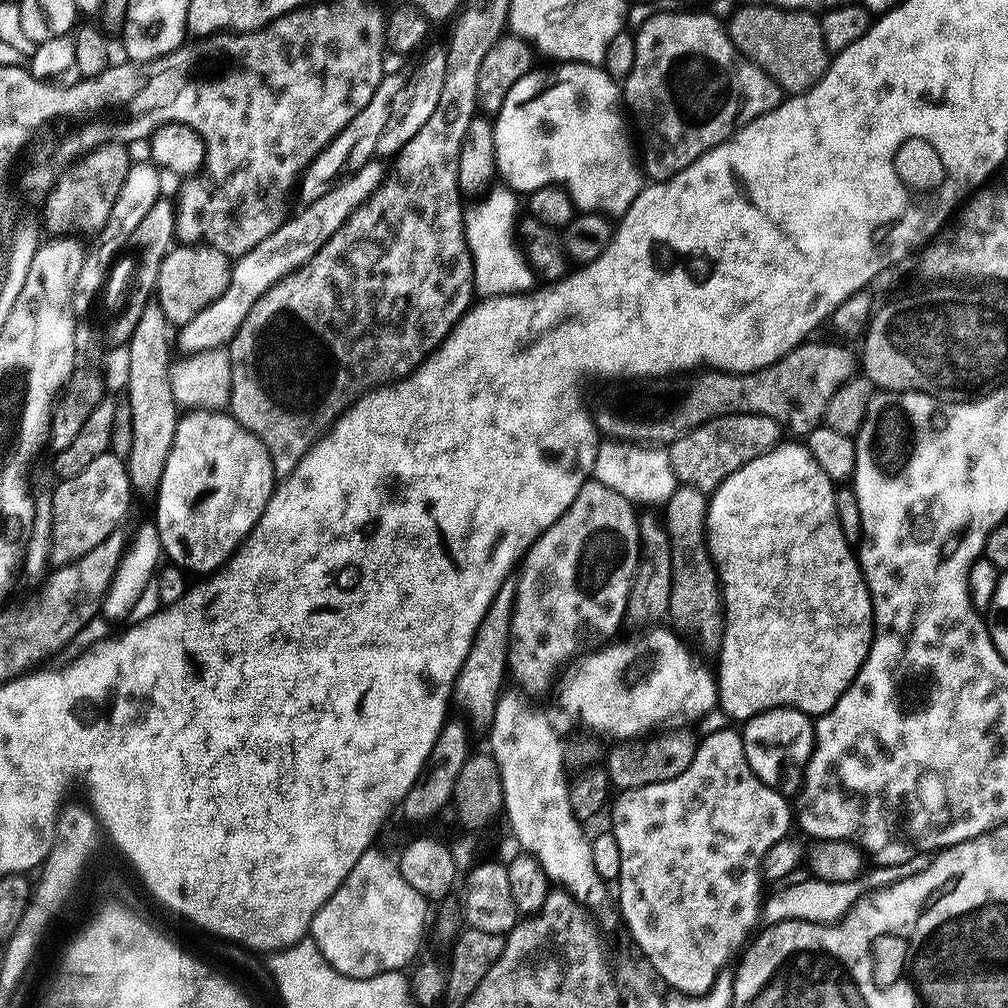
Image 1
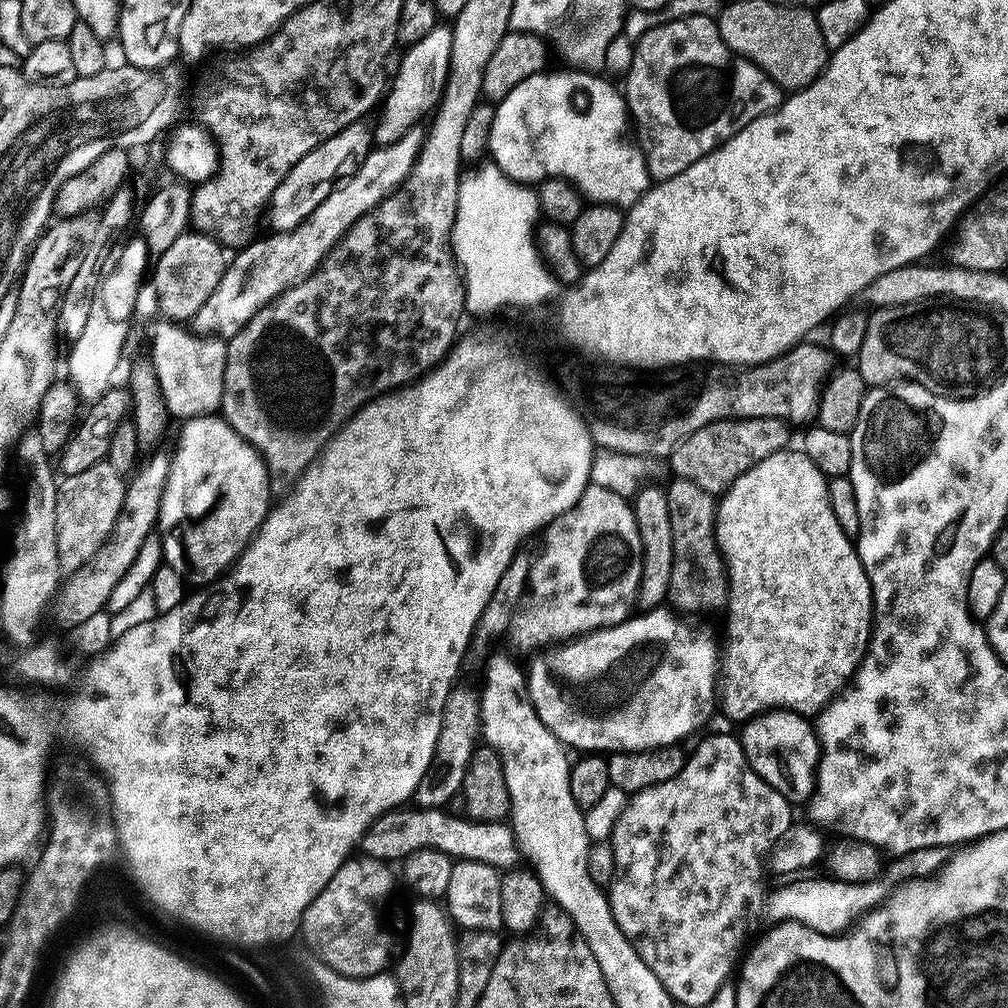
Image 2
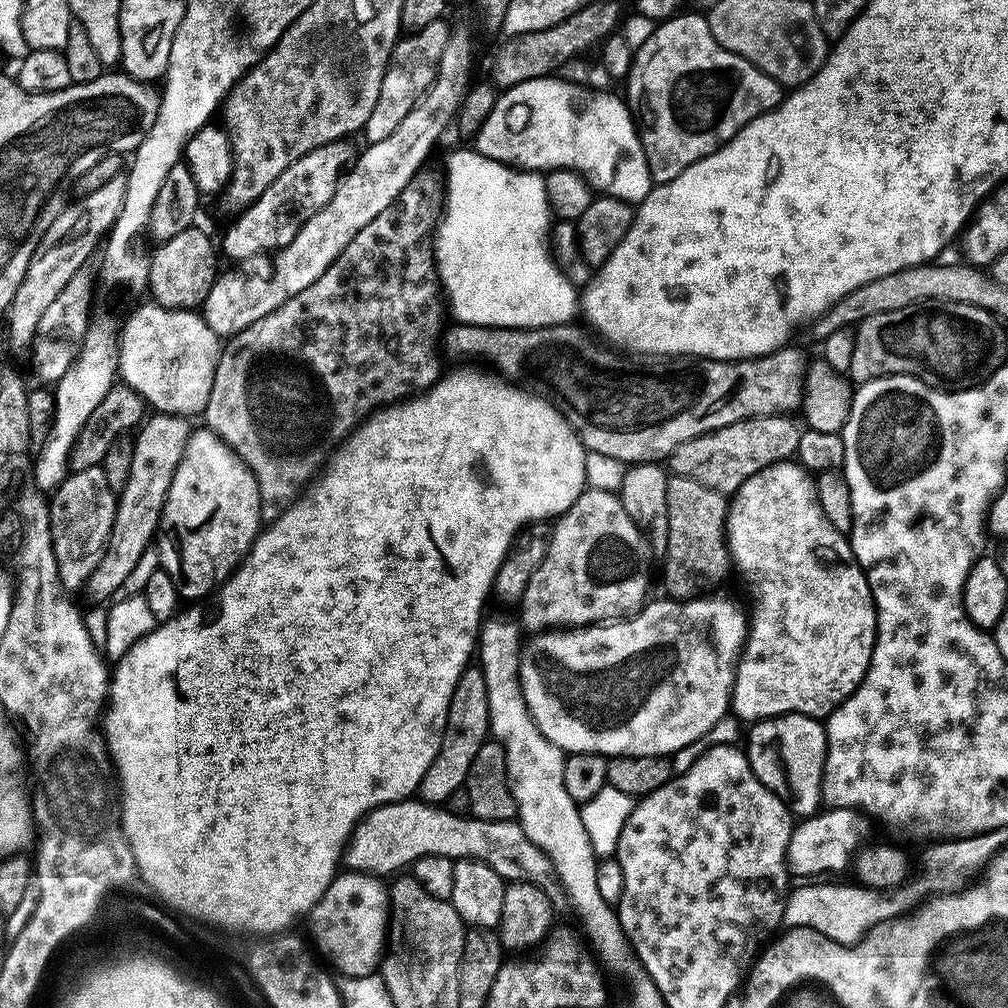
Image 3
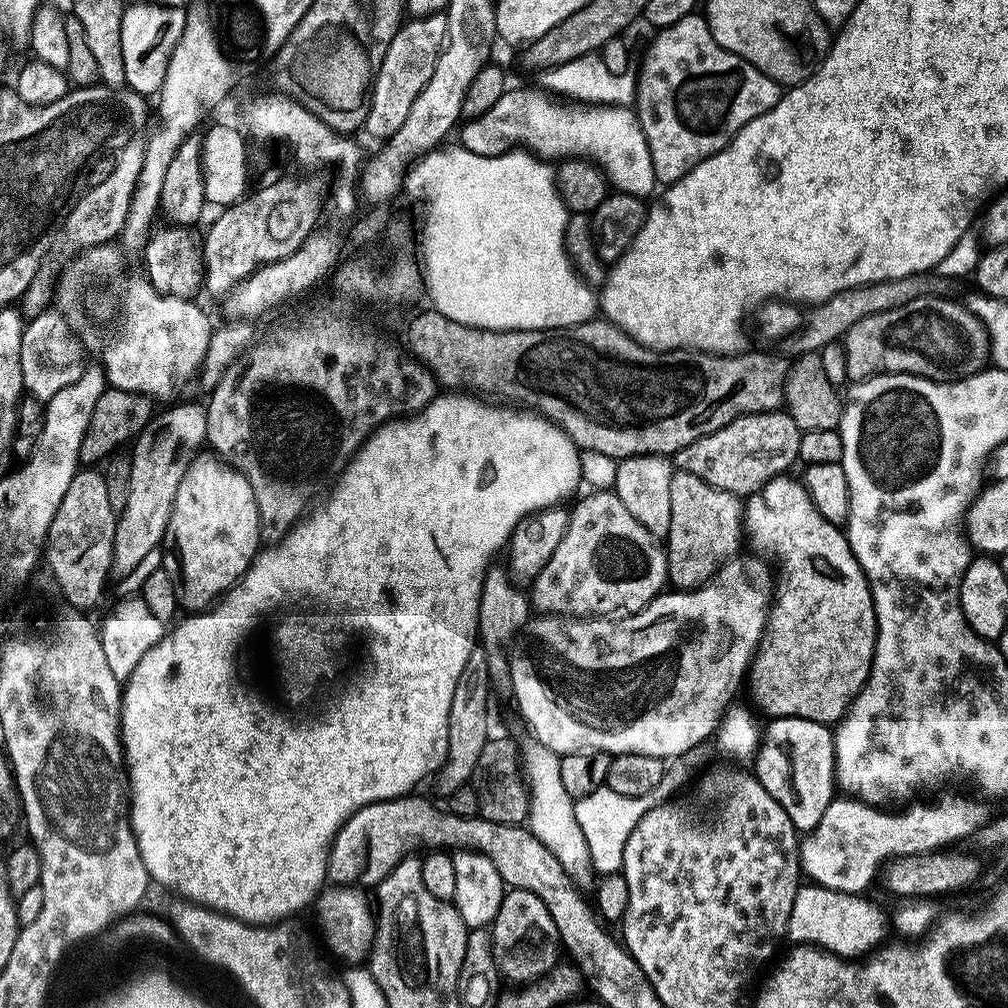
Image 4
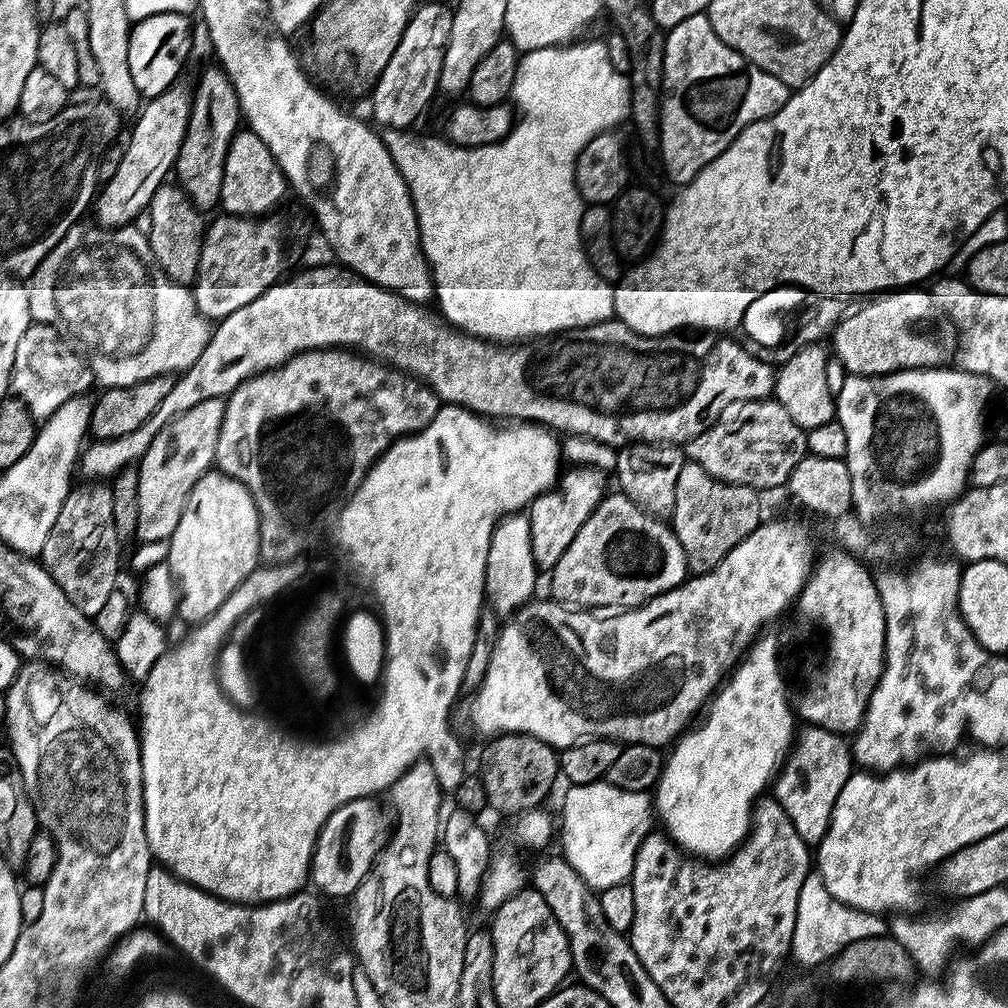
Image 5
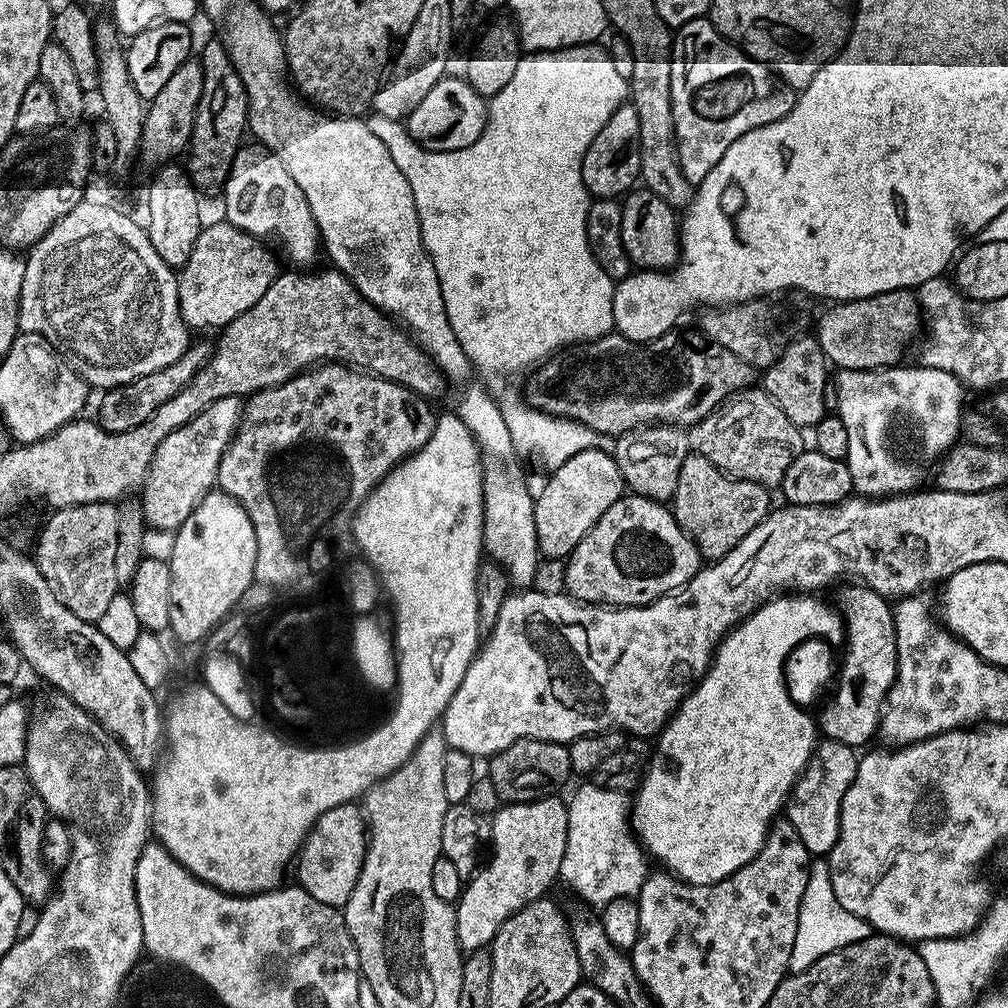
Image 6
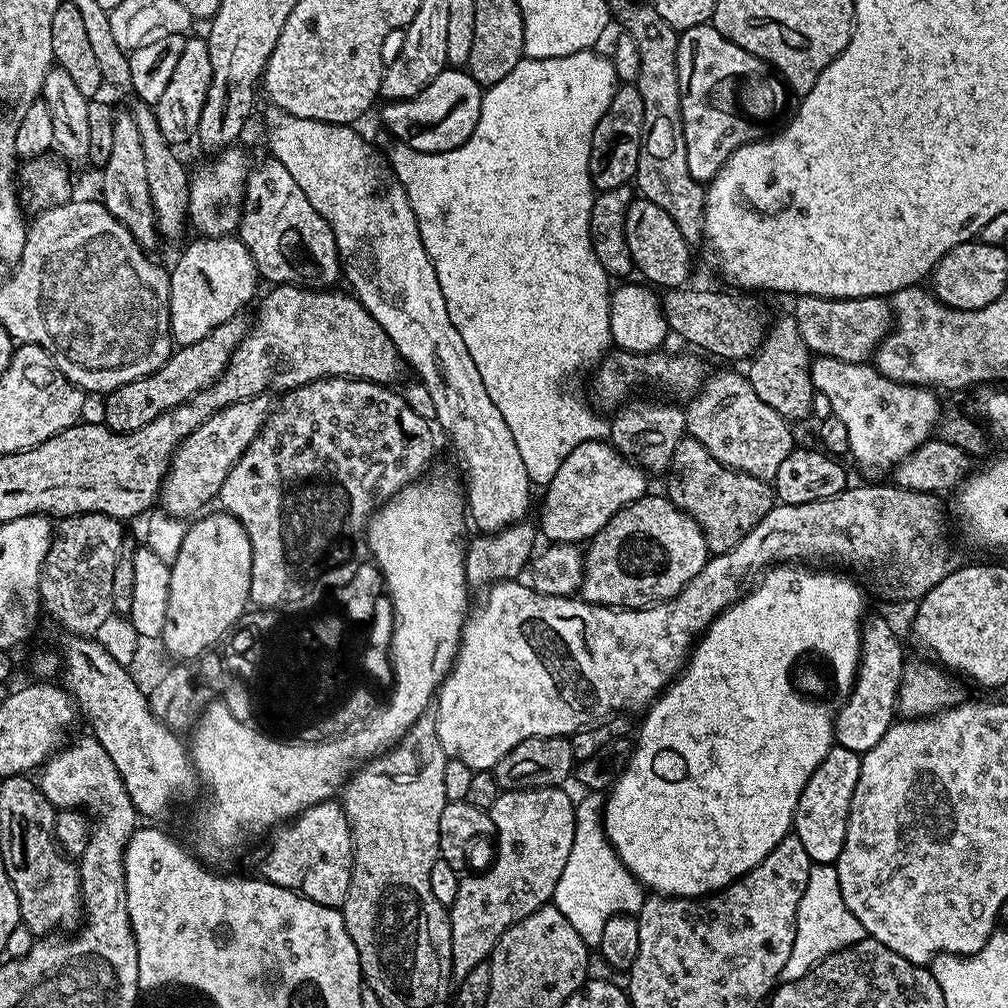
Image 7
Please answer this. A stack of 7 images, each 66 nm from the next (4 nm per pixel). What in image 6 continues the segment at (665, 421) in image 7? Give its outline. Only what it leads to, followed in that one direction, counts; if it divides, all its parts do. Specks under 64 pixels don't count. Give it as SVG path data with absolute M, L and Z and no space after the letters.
M649 424L643 428L631 428L615 437L615 458L625 485L635 495L645 496L657 502L671 501L678 484L678 470L690 454L688 434L683 427L670 424Z

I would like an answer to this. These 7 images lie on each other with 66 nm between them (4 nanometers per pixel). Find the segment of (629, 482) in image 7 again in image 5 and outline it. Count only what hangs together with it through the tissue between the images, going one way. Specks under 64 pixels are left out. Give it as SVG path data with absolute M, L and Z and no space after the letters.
M576 466L571 470L573 472L565 471L559 477L558 486L536 497L526 512L530 522L532 557L537 569L540 570L551 570L556 565L558 558L562 558L566 546L574 542L574 534L578 534L582 522L586 522L592 509L598 507L606 495L605 477L597 469Z

